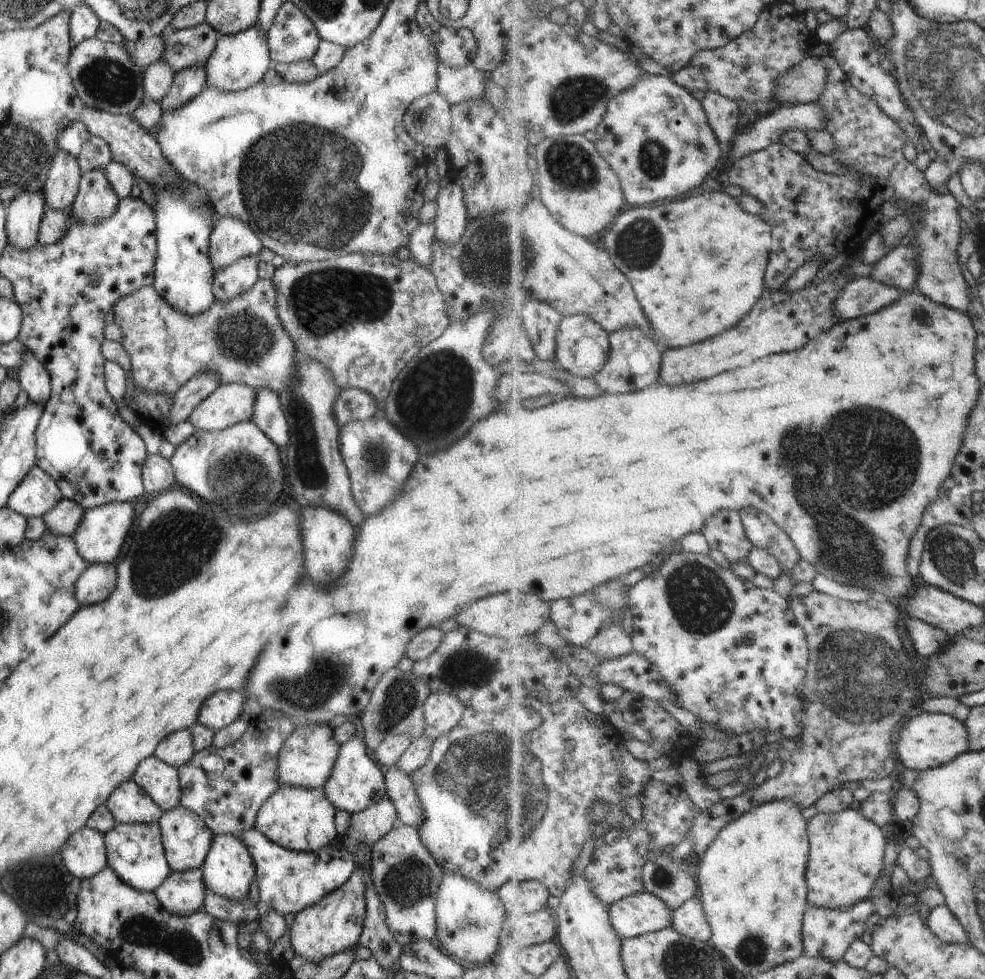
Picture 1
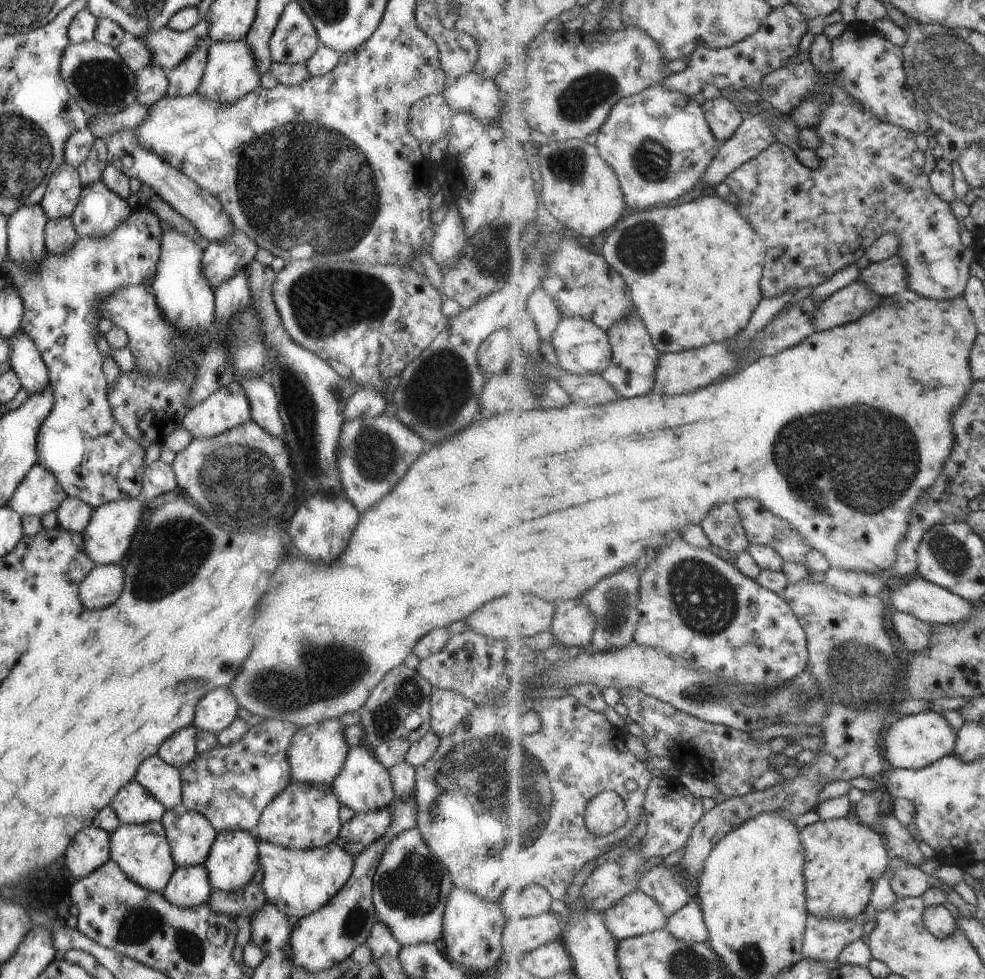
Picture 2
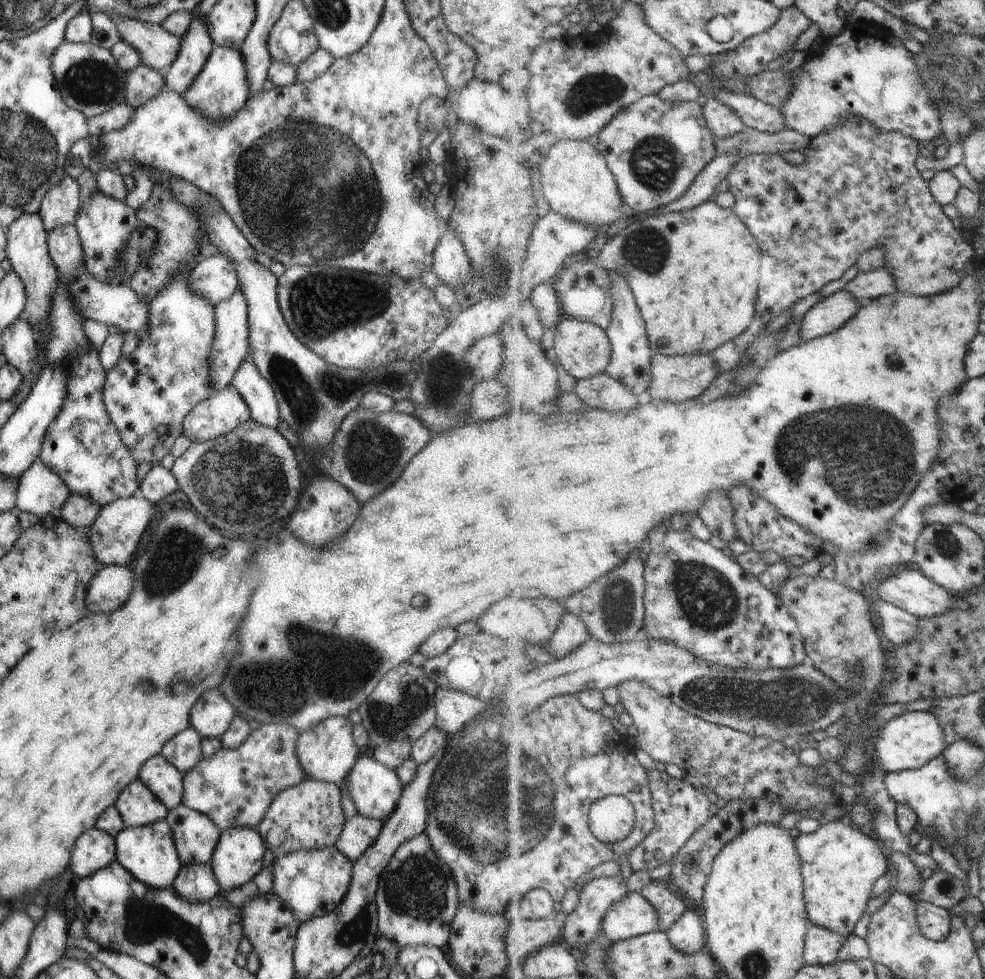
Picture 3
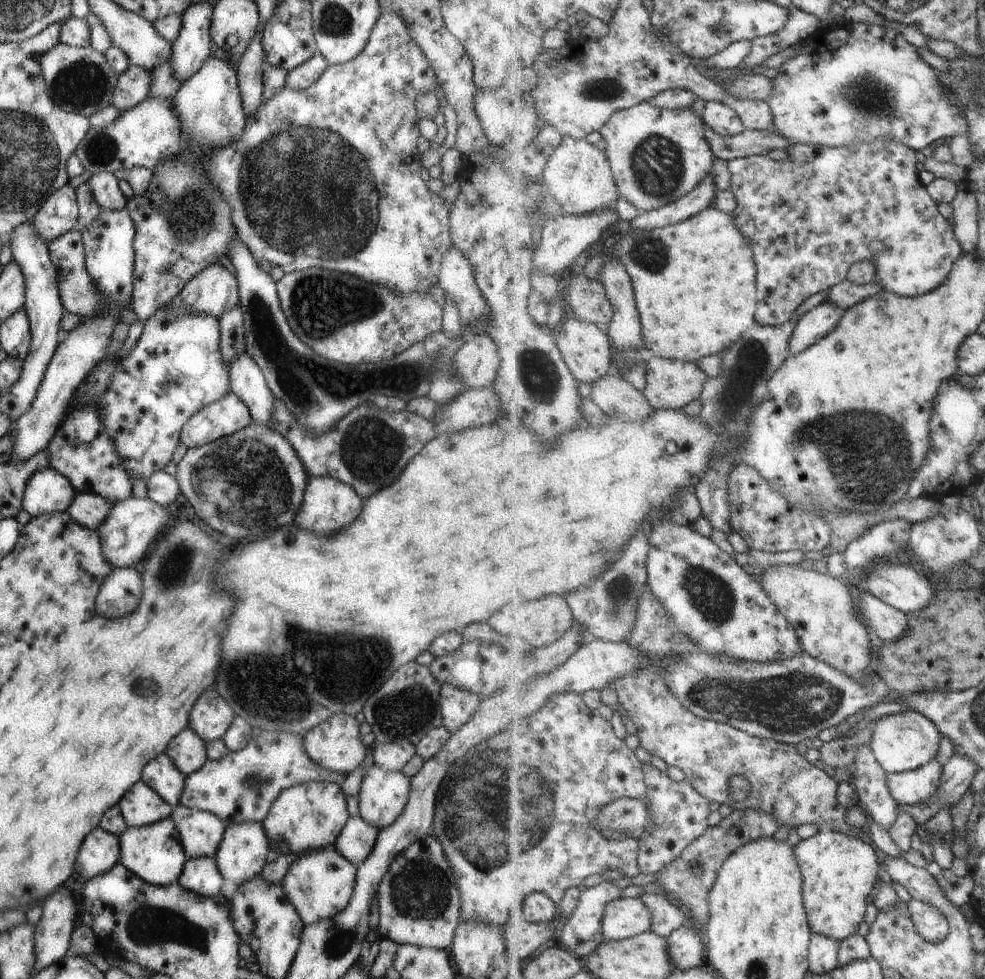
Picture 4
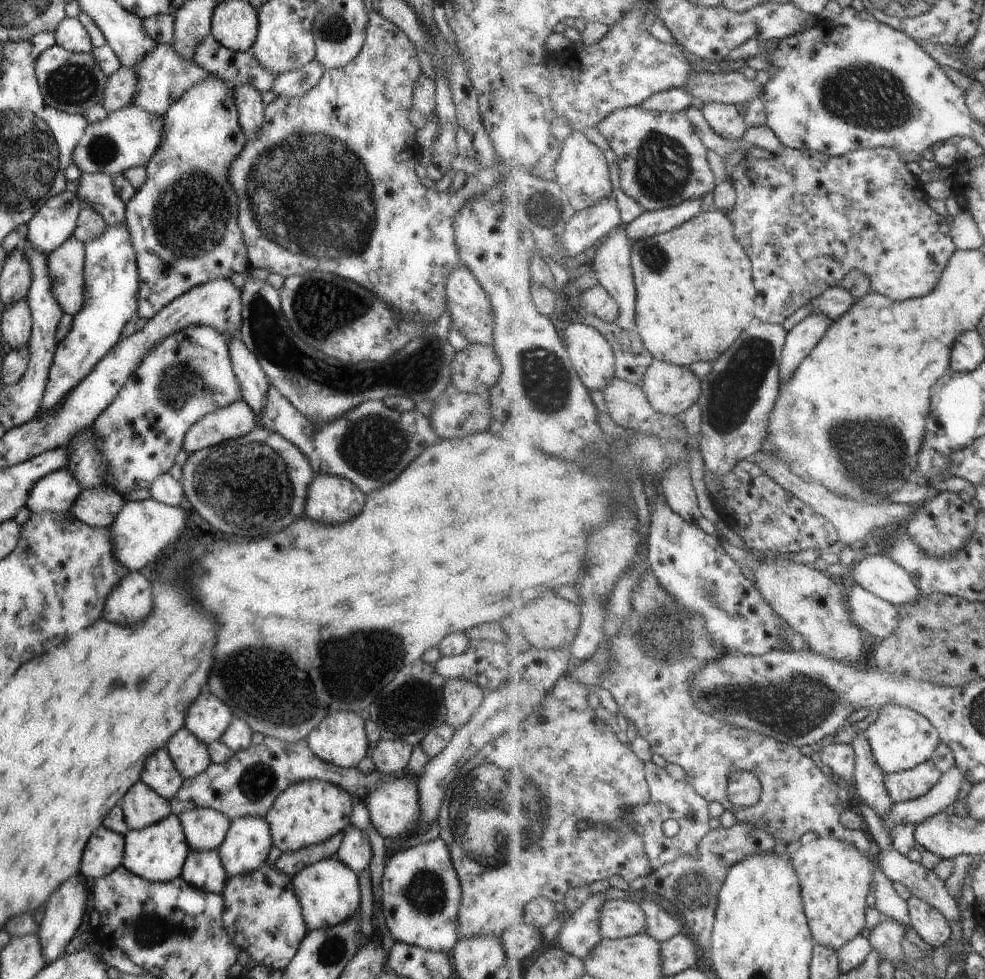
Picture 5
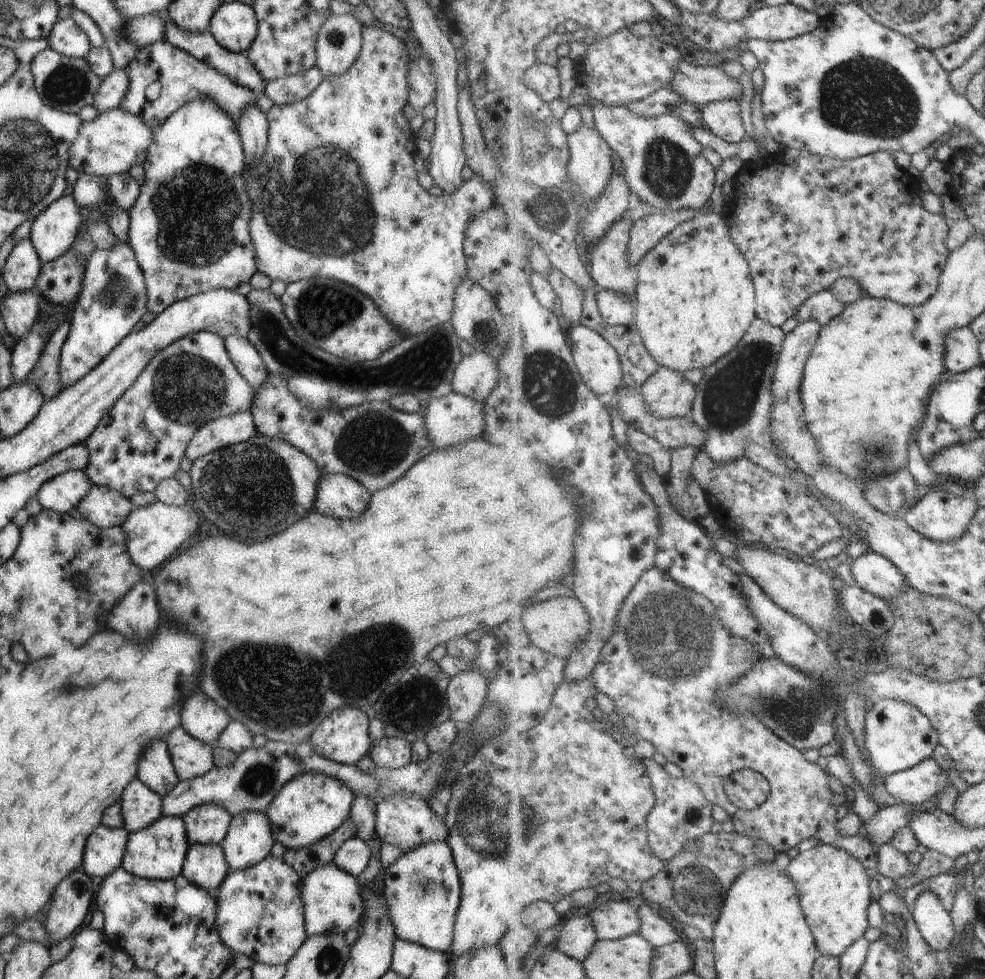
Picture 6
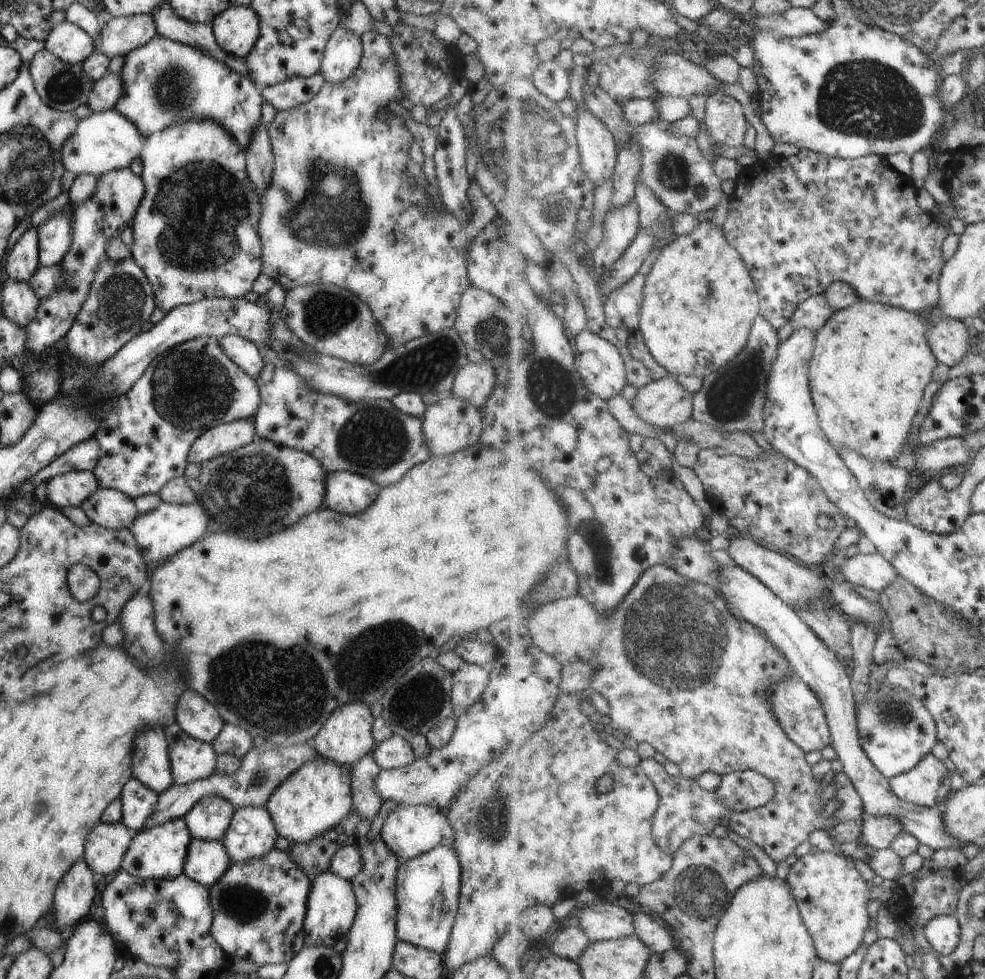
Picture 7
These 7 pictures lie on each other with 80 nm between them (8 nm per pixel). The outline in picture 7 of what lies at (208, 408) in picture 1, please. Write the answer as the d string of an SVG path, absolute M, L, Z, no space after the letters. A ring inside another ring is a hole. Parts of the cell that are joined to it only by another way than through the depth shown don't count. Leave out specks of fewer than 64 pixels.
M250 418L212 426L191 443L186 461L201 464L249 444L254 438L254 424Z

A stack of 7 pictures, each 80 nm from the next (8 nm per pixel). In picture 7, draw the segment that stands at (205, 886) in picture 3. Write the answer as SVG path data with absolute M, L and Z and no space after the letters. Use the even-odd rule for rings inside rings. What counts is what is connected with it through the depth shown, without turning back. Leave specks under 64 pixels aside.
M222 839L189 841L182 874L208 887L230 866Z

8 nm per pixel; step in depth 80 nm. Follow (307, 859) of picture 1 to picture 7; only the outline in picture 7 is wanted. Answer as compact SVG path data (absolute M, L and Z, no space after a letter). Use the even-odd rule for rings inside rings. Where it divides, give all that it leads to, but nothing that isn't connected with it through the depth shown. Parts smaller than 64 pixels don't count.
M328 870L313 878L306 900L306 911L302 926L305 947L323 945L333 947L337 940L345 937L352 925L356 911L356 896L350 879L344 879Z

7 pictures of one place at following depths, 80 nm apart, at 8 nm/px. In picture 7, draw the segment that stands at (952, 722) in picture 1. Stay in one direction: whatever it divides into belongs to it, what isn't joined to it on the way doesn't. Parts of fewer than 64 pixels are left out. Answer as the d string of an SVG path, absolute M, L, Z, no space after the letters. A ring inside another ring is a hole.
M885 680L876 691L867 694L865 704L858 706L857 718L861 746L888 779L913 770L939 742L936 721L923 700L904 688L892 687Z

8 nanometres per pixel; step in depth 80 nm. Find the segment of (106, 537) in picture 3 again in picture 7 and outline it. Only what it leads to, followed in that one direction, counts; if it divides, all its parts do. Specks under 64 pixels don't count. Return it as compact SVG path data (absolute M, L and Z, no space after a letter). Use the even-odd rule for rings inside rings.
M161 501L155 510L142 515L138 514L130 524L129 530L146 564L163 562L182 548L203 538L207 529L211 527L209 518L210 516L199 502L173 504Z

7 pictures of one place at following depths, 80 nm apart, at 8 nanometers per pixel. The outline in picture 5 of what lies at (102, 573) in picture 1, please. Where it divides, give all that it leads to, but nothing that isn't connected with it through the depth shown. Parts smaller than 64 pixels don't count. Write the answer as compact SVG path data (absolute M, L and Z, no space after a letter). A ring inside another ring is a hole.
M129 571L112 591L106 596L104 605L102 606L102 614L105 614L103 620L107 622L119 622L123 626L129 626L129 624L135 624L139 620L143 620L143 616L147 614L149 616L149 610L151 610L151 584L147 582L147 578L143 578L139 571Z

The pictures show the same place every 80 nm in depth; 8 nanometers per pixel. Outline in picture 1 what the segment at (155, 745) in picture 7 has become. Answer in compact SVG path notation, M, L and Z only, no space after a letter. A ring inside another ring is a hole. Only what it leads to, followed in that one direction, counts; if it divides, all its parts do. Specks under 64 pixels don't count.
M149 756L141 760L130 778L163 811L176 807L180 797L178 770Z

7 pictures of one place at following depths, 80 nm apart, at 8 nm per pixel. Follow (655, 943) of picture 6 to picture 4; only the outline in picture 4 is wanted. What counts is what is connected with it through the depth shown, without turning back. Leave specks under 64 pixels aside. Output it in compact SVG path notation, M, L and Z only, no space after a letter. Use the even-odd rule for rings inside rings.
M645 893L641 896L642 901L648 906L652 914L651 932L657 933L663 938L669 938L671 933L681 928L687 919L685 918L685 909L673 906L670 897L663 893Z

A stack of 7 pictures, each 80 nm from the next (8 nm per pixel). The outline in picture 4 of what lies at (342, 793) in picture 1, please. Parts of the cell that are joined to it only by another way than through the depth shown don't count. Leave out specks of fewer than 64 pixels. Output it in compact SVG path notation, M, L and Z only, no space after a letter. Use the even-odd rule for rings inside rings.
M366 764L358 792L359 817L378 832L388 827L404 811L409 789L410 778L401 771Z

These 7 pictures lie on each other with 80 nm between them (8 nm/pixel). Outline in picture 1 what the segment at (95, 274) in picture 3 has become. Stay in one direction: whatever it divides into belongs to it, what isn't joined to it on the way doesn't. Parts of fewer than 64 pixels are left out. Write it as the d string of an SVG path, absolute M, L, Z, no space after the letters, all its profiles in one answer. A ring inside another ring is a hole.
M93 169L81 175L75 200L67 212L86 225L94 225L107 220L118 202L118 196L105 178L104 169Z

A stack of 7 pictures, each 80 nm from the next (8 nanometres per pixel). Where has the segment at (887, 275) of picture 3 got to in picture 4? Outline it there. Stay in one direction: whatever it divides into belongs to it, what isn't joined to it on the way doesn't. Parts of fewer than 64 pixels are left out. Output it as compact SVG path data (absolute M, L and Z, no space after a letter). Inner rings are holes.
M845 280L829 290L824 302L846 311L868 299L871 295L879 294L881 291L885 290L876 280L863 286Z

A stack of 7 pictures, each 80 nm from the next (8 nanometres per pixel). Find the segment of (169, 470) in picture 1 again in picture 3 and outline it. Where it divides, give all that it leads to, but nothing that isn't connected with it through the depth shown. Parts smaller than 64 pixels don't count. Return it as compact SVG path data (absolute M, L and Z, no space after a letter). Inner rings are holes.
M155 465L147 471L135 495L155 504L173 493L178 493L176 478L171 471L167 471L160 465Z

